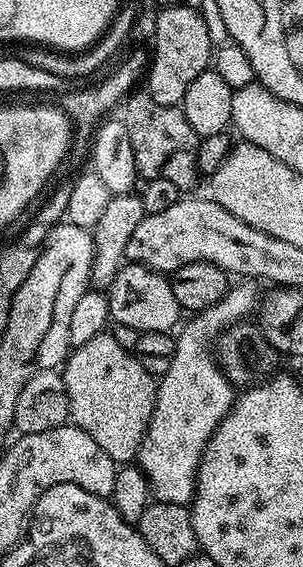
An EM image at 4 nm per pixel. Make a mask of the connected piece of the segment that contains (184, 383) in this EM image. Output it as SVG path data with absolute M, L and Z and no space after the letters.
M236 282L229 287L226 295L214 306L195 313L188 325L185 323L176 336L176 349L174 358L170 362L170 370L159 377L156 385L156 401L152 417L148 423L146 434L142 438L142 446L138 457L138 466L146 474L152 487L152 495L161 504L191 505L192 497L196 494L196 475L198 466L202 462L202 454L216 432L216 427L224 421L226 414L234 403L234 386L220 368L220 362L214 349L217 347L221 332L234 324L239 324L245 318L257 311L258 296L256 300L257 285L252 282Z

